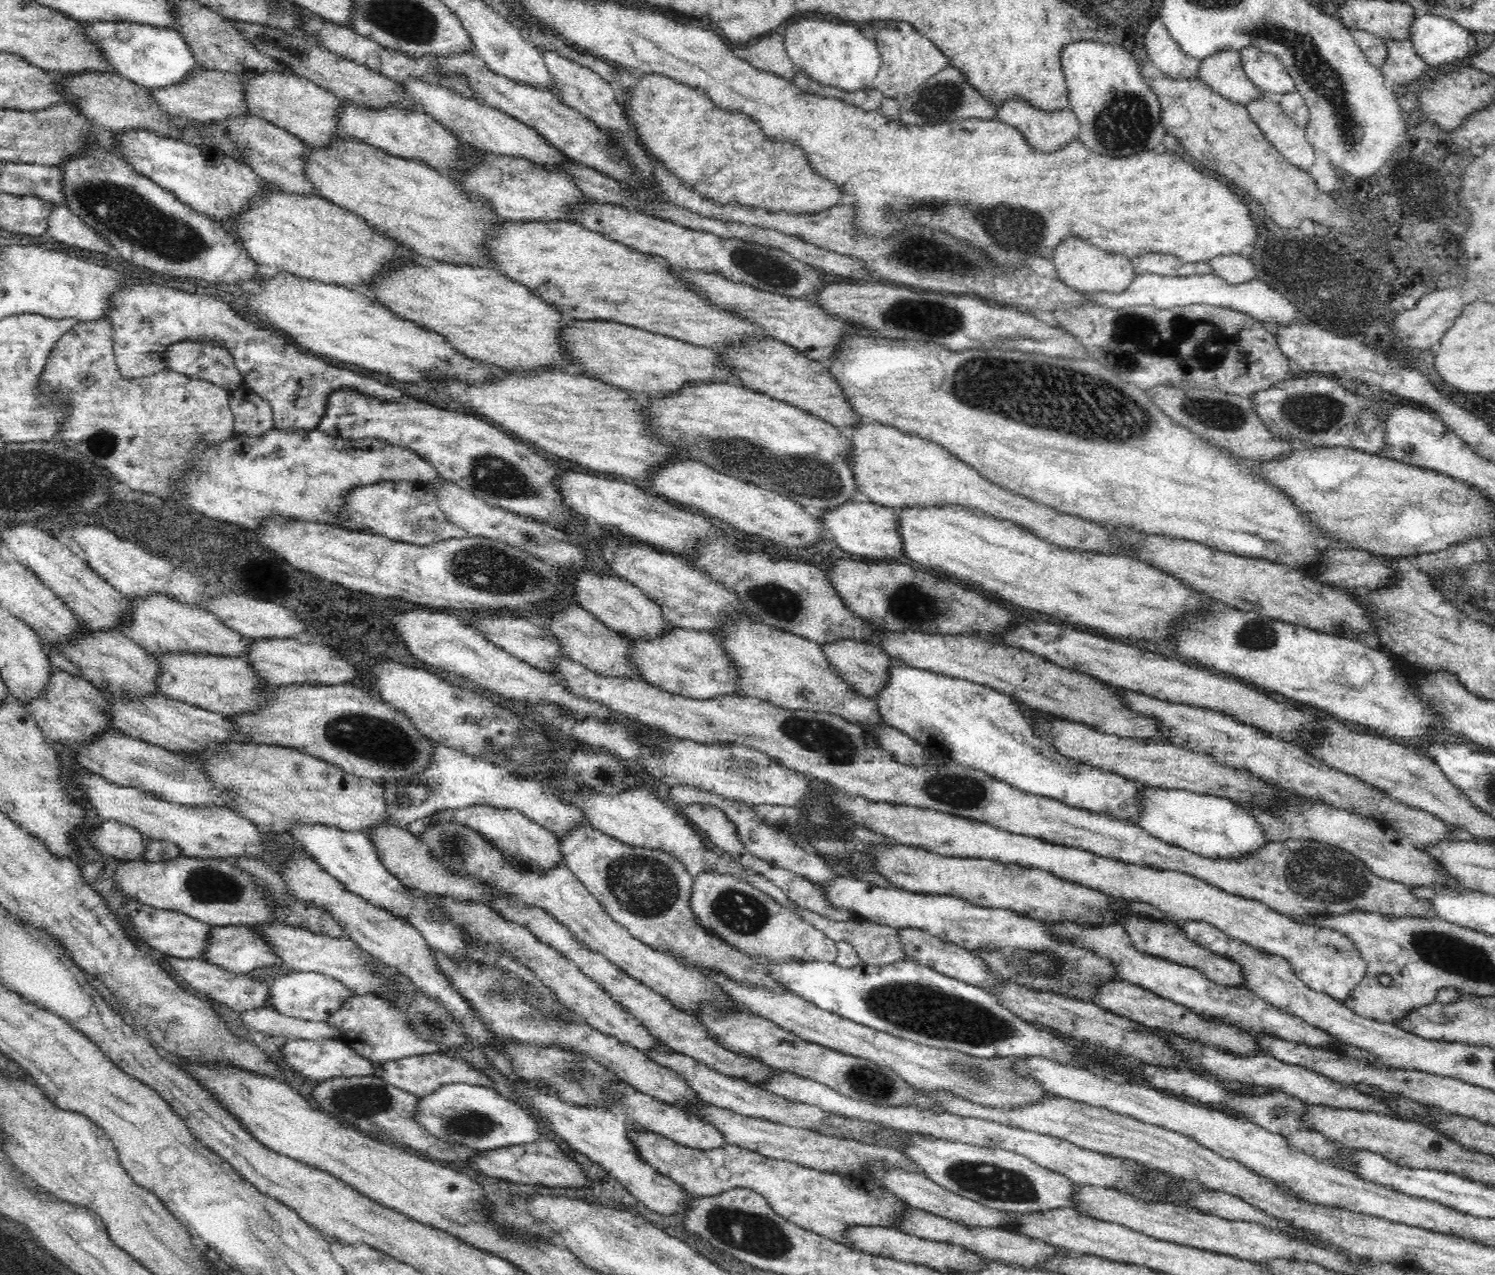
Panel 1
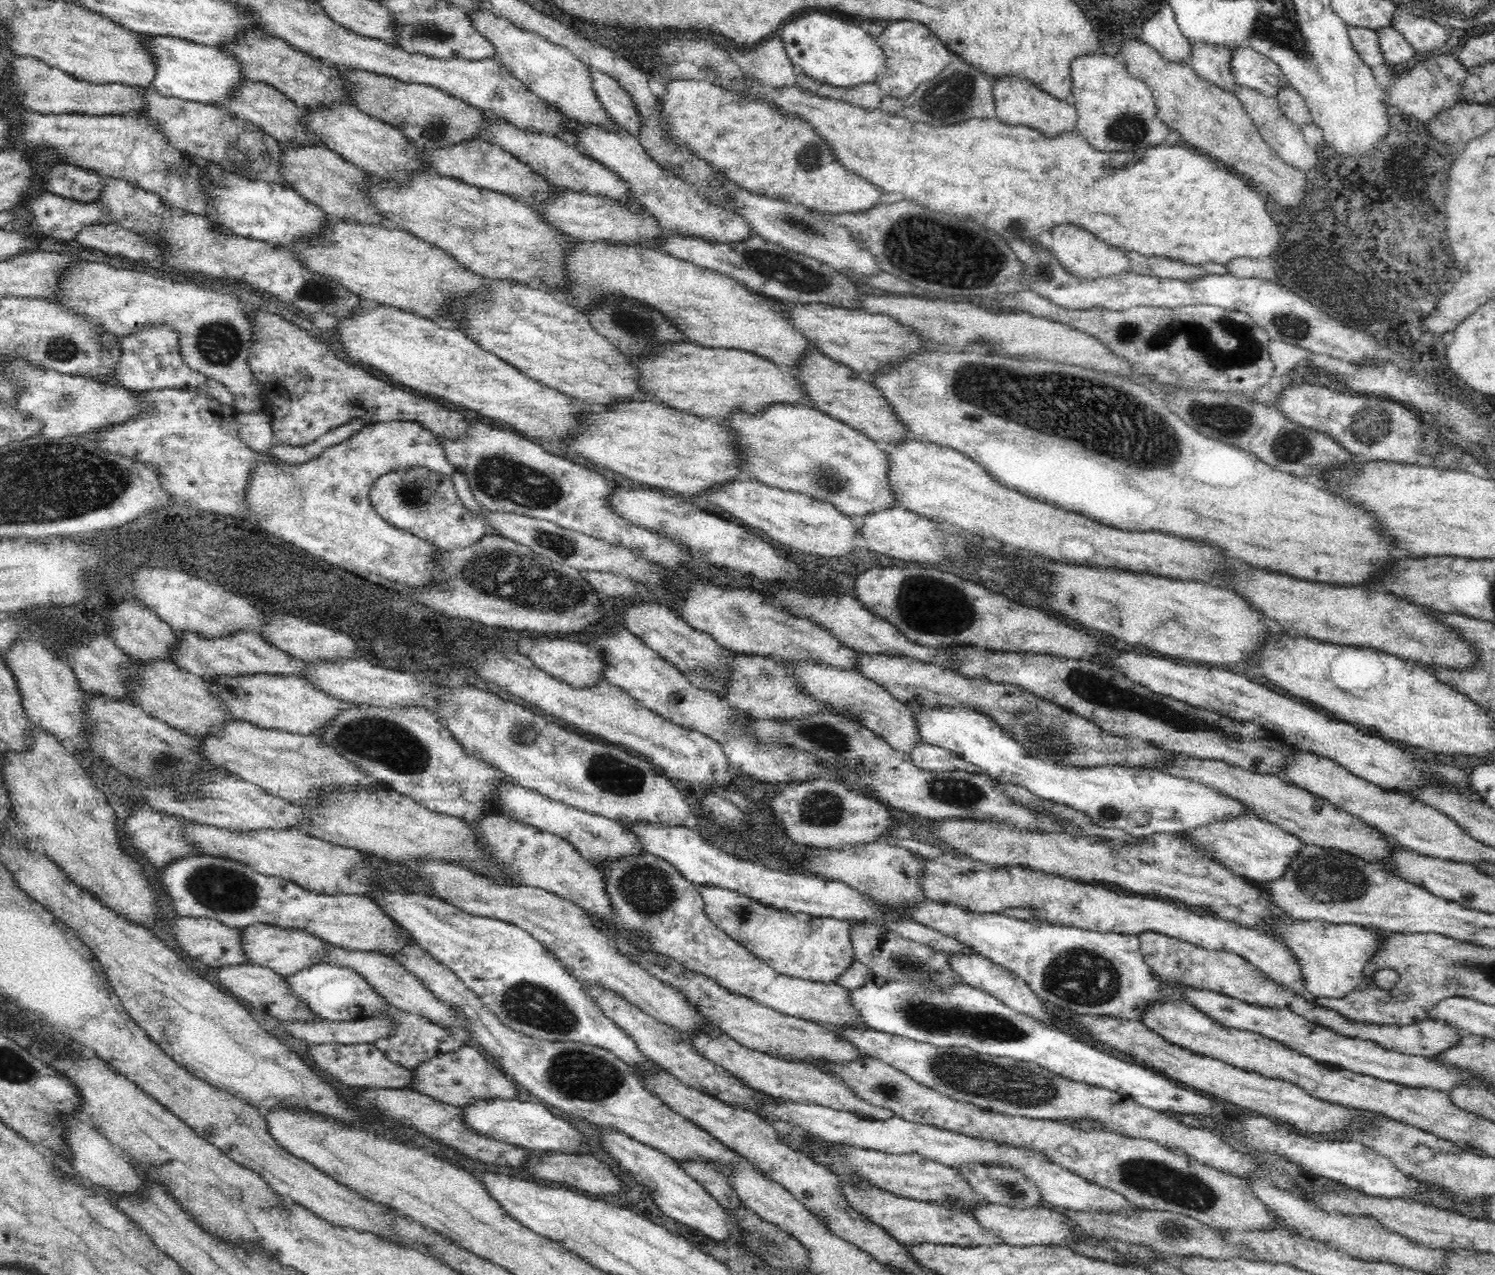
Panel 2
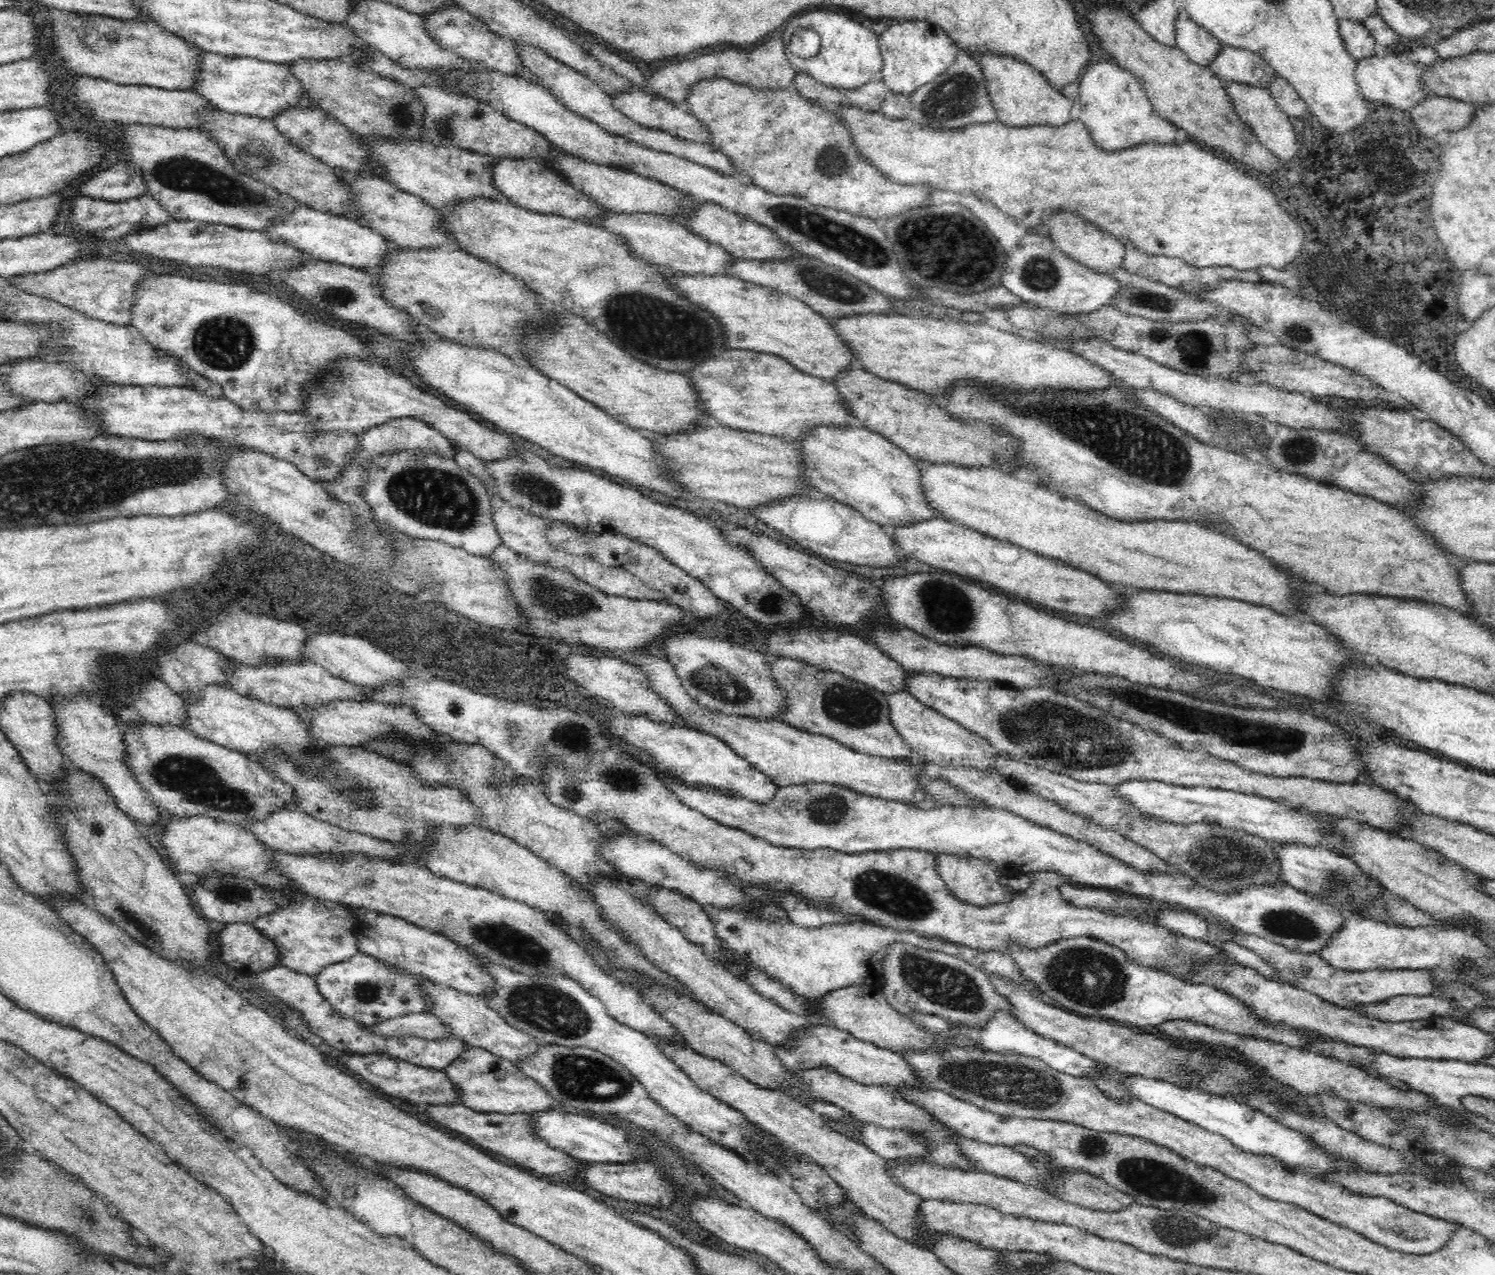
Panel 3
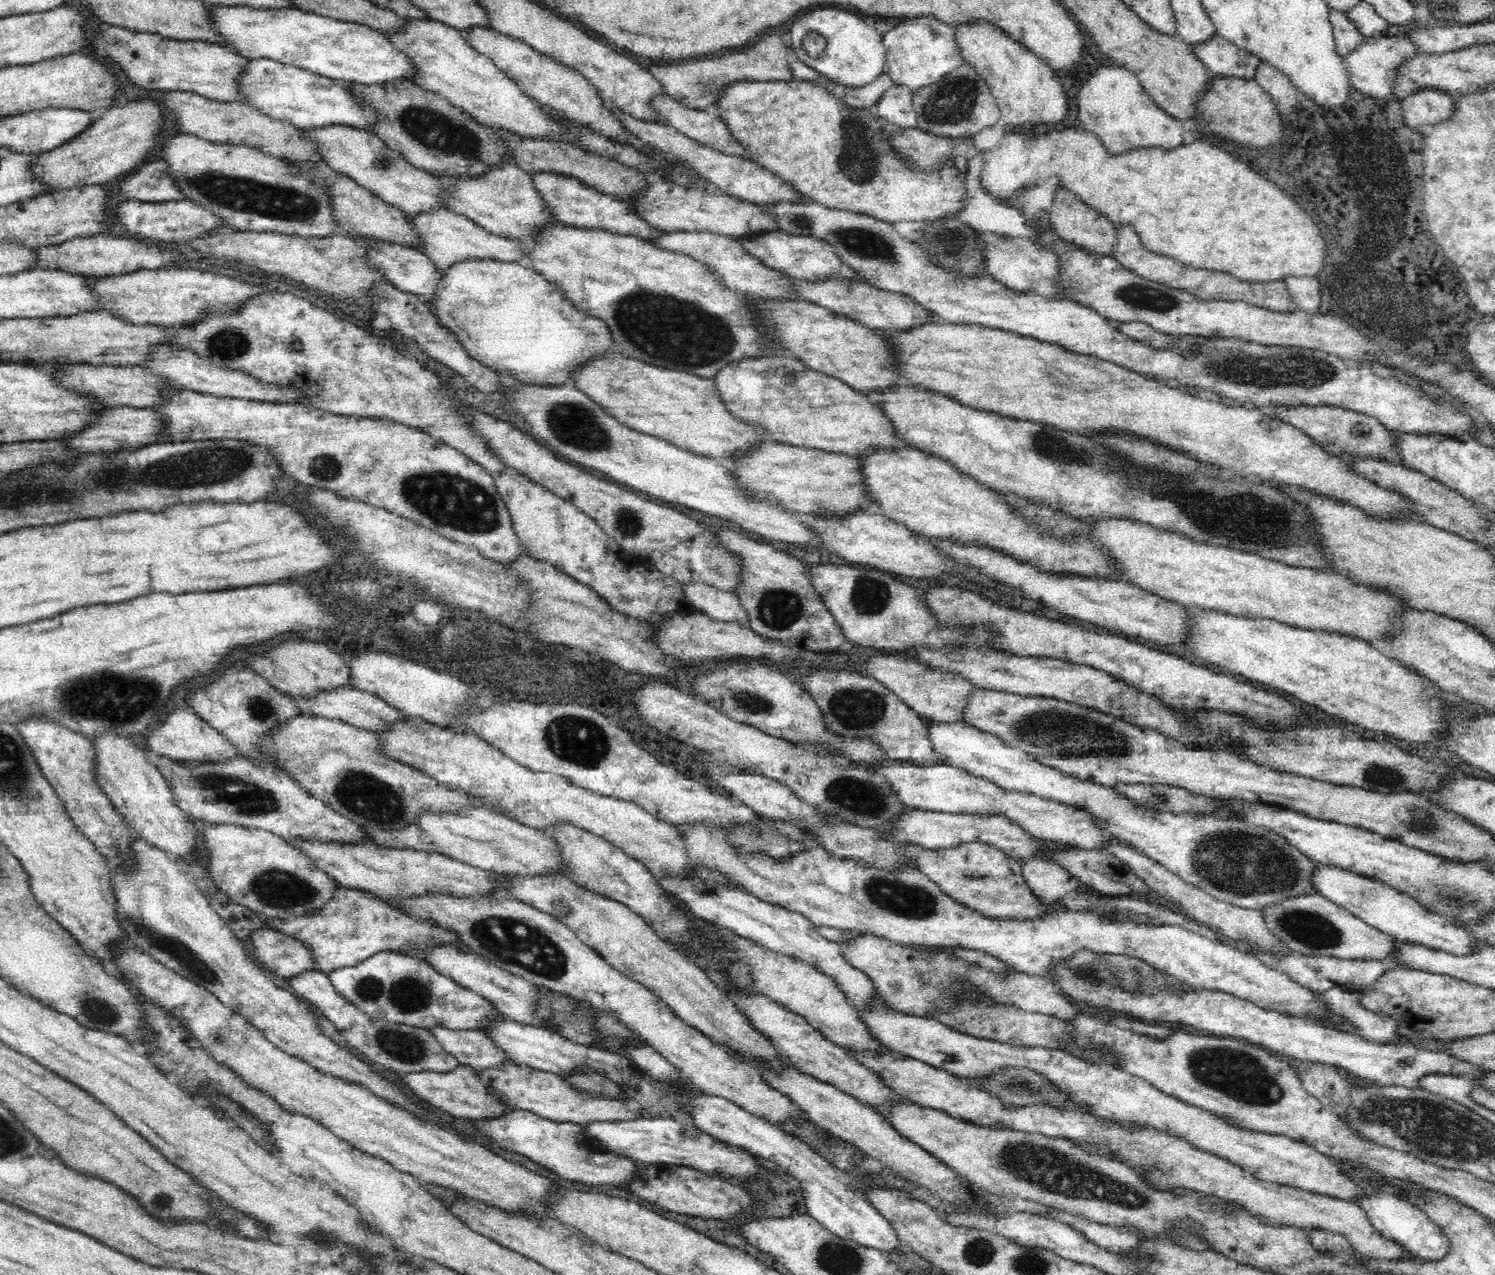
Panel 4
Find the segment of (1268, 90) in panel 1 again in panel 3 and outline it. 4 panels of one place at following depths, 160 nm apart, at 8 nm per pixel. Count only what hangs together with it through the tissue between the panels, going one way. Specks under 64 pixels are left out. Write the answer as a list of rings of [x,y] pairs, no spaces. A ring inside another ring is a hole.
[[[1224,44],[1208,68],[1218,75],[1223,83],[1234,81],[1264,89],[1267,89],[1272,77],[1276,75],[1259,55]]]

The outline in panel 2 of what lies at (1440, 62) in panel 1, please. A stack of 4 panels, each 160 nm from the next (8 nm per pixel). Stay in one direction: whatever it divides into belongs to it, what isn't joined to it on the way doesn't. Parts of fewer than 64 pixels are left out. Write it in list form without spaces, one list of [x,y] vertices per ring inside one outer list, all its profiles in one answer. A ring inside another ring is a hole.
[[[1396,7],[1391,25],[1413,46],[1414,51],[1427,53],[1446,44],[1448,29],[1426,18]]]

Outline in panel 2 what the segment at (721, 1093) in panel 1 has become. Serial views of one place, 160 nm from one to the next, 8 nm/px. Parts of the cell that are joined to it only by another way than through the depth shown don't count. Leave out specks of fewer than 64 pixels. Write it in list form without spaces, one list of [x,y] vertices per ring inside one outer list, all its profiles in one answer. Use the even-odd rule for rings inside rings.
[[[780,1100],[778,1104],[766,1102],[758,1114],[766,1120],[782,1119],[796,1123],[798,1127],[805,1128],[806,1131],[810,1131],[821,1140],[840,1143],[848,1148],[864,1148],[888,1155],[917,1153],[922,1157],[955,1169],[968,1165],[1009,1168],[1009,1170],[1021,1172],[1026,1180],[1033,1183],[1045,1204],[1054,1207],[1082,1211],[1088,1209],[1092,1211],[1123,1211],[1124,1209],[1136,1208],[1121,1194],[1091,1183],[1063,1166],[1053,1164],[1037,1151],[1001,1145],[994,1143],[994,1141],[981,1141],[934,1125],[910,1122],[896,1115],[888,1120],[870,1120],[848,1111],[834,1110],[808,1102],[796,1104],[784,1100]]]

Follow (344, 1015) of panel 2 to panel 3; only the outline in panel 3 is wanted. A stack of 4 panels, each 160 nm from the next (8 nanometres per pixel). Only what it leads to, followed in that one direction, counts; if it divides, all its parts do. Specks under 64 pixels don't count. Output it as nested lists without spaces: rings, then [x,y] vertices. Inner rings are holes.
[[[362,952],[350,960],[324,968],[317,977],[318,987],[330,1004],[366,1027],[386,1023],[400,1016],[434,1012],[434,1000],[426,995],[423,975],[410,974],[396,965]]]

